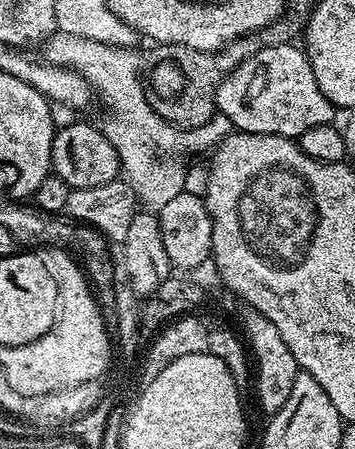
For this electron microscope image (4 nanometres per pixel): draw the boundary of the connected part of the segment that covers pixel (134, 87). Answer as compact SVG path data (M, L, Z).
M55 31L45 41L45 48L45 63L55 64L58 68L70 68L80 74L90 83L97 99L102 99L103 106L110 111L110 117L101 121L102 133L108 138L108 142L112 142L118 155L121 175L133 190L135 201L143 209L163 208L187 187L185 170L172 157L161 156L161 152L171 152L178 156L181 152L194 152L197 148L209 149L235 131L234 124L221 114L215 114L204 125L188 130L178 128L163 113L161 116L146 97L148 92L144 87L143 77L142 80L138 77L138 56L133 52L133 47L118 48L115 44L81 40L72 34Z

